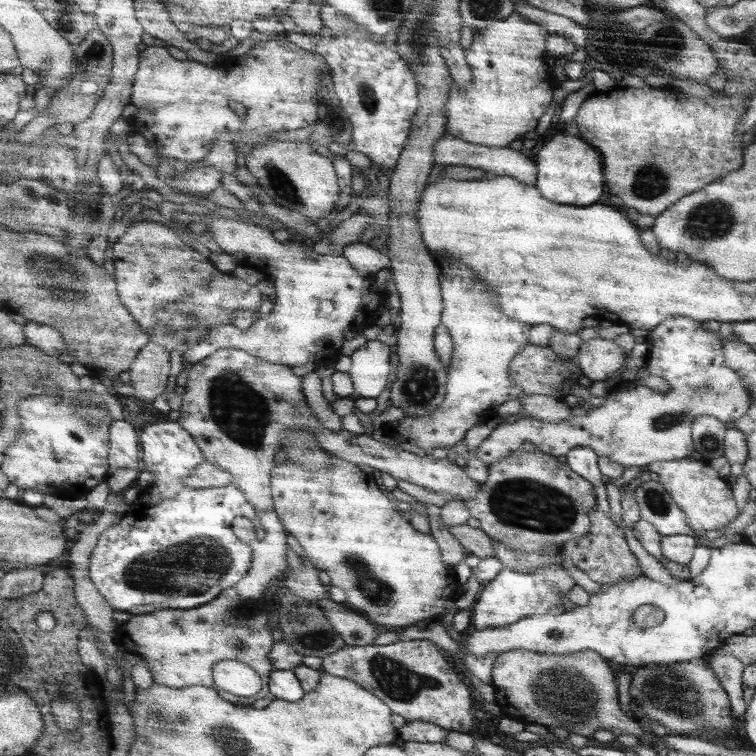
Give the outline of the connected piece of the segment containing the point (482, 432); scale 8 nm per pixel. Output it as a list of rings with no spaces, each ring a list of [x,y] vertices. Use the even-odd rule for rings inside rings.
[[[493,416],[493,420],[475,426],[467,434],[467,438],[465,438],[467,440],[467,446],[469,446],[469,460],[465,462],[465,470],[477,482],[483,482],[485,484],[489,480],[489,474],[491,474],[491,470],[489,470],[491,466],[487,466],[483,460],[477,458],[477,450],[491,436],[491,432],[495,432],[503,422],[505,422],[505,416]]]

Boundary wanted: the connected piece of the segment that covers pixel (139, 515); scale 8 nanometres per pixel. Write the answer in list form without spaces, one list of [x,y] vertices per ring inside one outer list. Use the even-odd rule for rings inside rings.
[[[155,422],[151,426],[147,426],[141,434],[141,446],[143,446],[143,462],[145,462],[145,470],[149,474],[153,474],[153,484],[147,486],[147,488],[141,488],[141,494],[139,498],[127,508],[127,512],[123,514],[123,520],[111,528],[107,528],[107,532],[101,534],[101,540],[99,544],[95,546],[93,550],[93,564],[89,568],[89,578],[93,580],[93,584],[97,586],[97,590],[109,600],[109,604],[115,608],[115,610],[121,610],[121,612],[129,612],[131,616],[147,616],[147,614],[155,614],[155,612],[161,612],[161,610],[193,610],[193,608],[201,608],[209,602],[215,602],[223,590],[227,588],[233,588],[237,586],[245,576],[249,576],[249,570],[253,570],[251,562],[253,562],[253,552],[247,544],[239,542],[239,538],[233,534],[233,520],[235,518],[249,518],[249,522],[255,524],[255,530],[257,530],[257,536],[259,536],[259,542],[265,540],[267,532],[265,528],[261,526],[261,520],[259,520],[259,514],[257,514],[257,508],[253,506],[253,502],[249,502],[245,490],[241,490],[239,486],[231,484],[227,488],[193,488],[191,484],[187,484],[187,478],[193,474],[195,468],[199,468],[203,462],[205,462],[205,452],[199,448],[197,440],[193,438],[193,434],[189,430],[185,430],[179,422]]]

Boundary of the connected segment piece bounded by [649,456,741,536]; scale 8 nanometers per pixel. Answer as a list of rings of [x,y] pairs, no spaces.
[[[689,456],[689,458],[683,458],[683,460],[675,460],[675,462],[655,462],[655,464],[649,466],[649,472],[657,472],[659,478],[661,478],[661,484],[665,484],[667,490],[673,494],[677,508],[681,512],[685,512],[687,526],[689,526],[689,530],[693,530],[693,536],[707,534],[709,530],[721,530],[727,524],[731,524],[731,520],[735,516],[741,514],[735,508],[735,502],[731,498],[727,482],[721,480],[701,460],[693,460]]]

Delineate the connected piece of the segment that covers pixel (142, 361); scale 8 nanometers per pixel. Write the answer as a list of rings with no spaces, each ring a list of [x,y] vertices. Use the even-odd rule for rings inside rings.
[[[151,342],[145,346],[137,362],[129,370],[129,386],[135,390],[135,398],[153,402],[167,386],[171,372],[171,354],[165,346]]]

